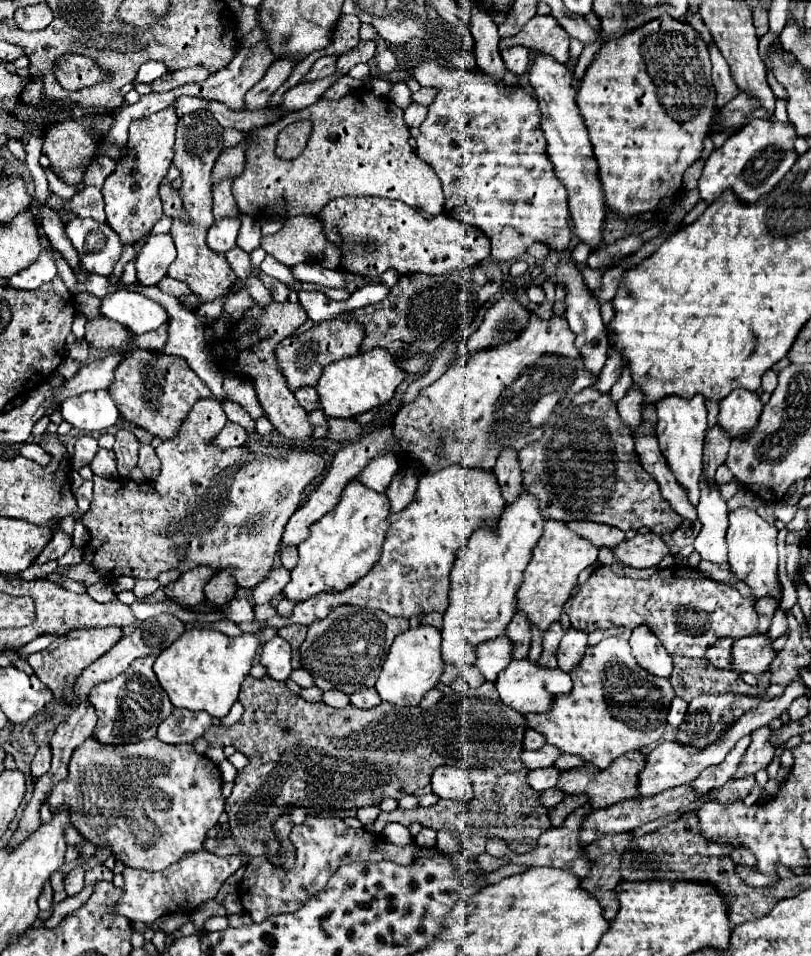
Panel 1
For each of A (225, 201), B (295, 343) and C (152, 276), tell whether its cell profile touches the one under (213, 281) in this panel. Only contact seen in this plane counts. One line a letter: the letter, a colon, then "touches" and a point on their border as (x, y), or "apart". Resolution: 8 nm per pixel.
A: touches (212, 203)
B: apart
C: touches (176, 252)

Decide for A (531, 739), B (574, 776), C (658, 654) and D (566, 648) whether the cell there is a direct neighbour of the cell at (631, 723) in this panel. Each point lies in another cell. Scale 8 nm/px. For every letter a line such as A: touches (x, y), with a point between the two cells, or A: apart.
A: touches (538, 732)
B: touches (614, 759)
C: touches (642, 666)
D: touches (580, 659)

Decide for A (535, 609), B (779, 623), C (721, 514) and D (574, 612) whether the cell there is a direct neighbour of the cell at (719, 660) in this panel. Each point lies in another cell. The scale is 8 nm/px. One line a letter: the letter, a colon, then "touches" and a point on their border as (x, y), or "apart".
A: apart
B: apart
C: apart
D: touches (716, 642)

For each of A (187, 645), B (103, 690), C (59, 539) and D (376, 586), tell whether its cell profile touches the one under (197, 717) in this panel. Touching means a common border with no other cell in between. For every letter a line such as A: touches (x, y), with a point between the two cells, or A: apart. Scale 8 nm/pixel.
A: touches (195, 710)
B: touches (162, 721)
C: apart
D: apart

